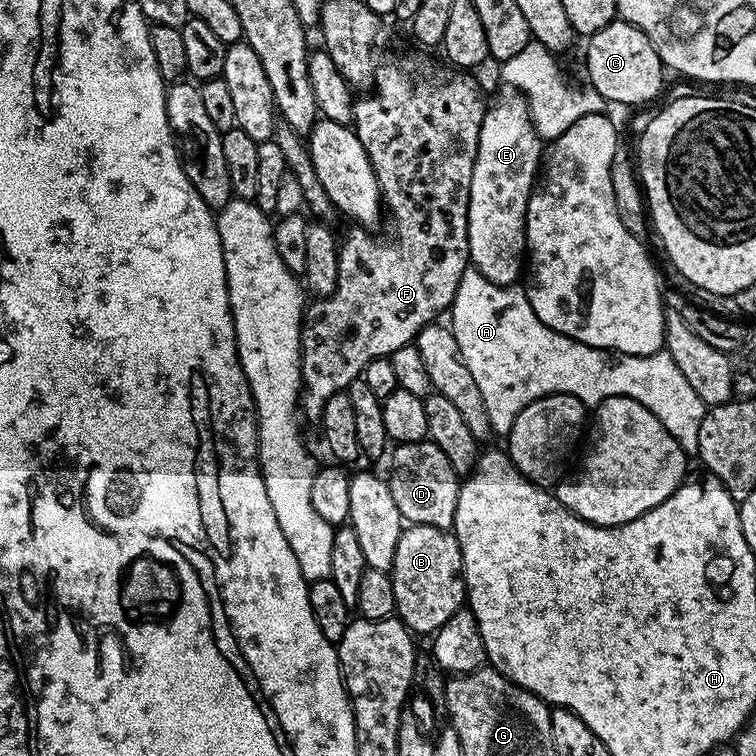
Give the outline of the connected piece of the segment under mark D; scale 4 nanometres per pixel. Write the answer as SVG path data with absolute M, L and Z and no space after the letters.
M425 438L413 444L401 444L391 453L396 477L391 477L394 502L398 502L401 517L409 525L425 524L435 528L451 529L456 522L461 477L457 476L450 458L440 447Z

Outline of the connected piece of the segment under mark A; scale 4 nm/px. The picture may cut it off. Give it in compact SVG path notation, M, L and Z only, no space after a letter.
M471 266L462 274L462 282L450 309L451 316L450 327L458 342L460 356L482 393L492 432L500 435L500 438L507 437L514 426L514 418L518 418L526 405L543 396L553 396L559 392L570 394L585 406L599 406L606 398L629 396L634 398L634 402L642 402L642 406L646 406L646 410L650 410L650 414L654 414L658 422L666 426L685 454L698 453L698 430L702 426L706 405L702 398L698 398L698 394L694 394L694 386L682 378L682 370L674 366L674 358L670 358L666 350L649 356L625 356L619 352L609 352L606 348L586 346L574 338L558 334L543 324L538 314L534 314L523 287L490 282Z

